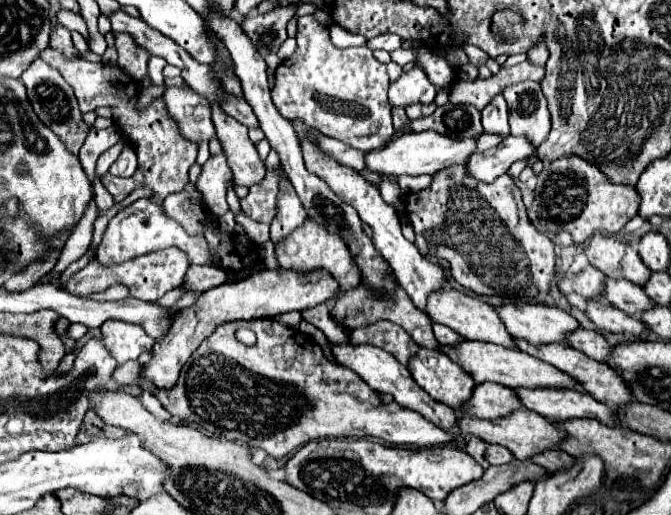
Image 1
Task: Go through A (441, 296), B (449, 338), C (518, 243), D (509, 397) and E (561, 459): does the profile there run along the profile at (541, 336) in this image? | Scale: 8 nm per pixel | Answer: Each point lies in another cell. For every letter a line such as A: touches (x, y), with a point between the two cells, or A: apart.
A: touches (502, 322)
B: apart
C: touches (527, 299)
D: apart
E: apart

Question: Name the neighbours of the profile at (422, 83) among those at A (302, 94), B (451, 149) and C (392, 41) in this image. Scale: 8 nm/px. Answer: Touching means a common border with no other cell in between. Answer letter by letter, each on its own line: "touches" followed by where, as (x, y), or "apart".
A: touches (387, 95)
B: apart
C: apart

